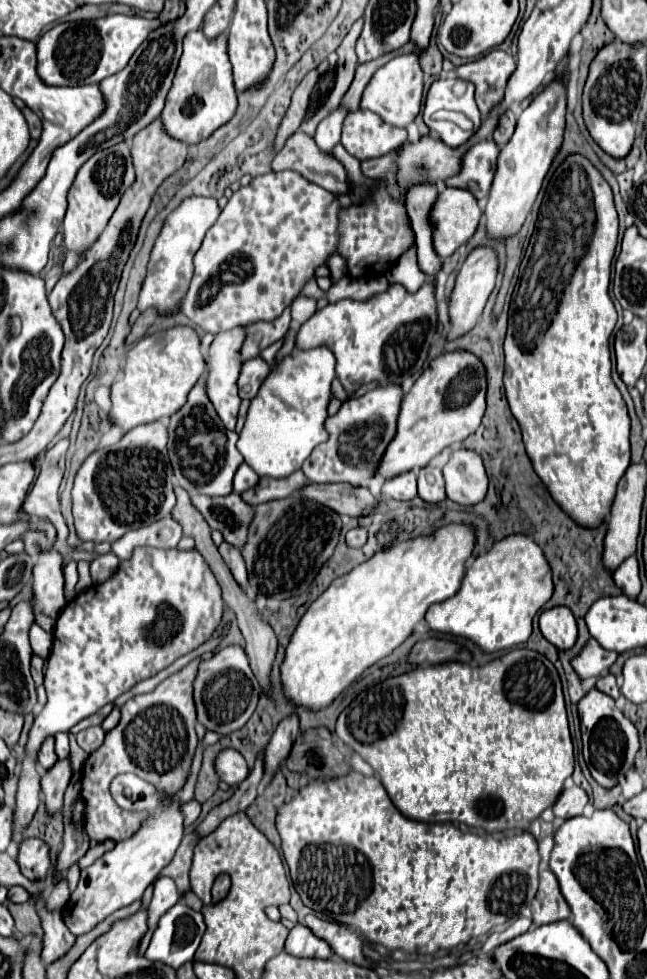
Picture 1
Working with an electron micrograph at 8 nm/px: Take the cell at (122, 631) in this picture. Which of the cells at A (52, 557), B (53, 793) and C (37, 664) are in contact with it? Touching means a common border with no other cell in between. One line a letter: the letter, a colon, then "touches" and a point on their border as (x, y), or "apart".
A: touches (62, 610)
B: touches (41, 787)
C: touches (43, 673)

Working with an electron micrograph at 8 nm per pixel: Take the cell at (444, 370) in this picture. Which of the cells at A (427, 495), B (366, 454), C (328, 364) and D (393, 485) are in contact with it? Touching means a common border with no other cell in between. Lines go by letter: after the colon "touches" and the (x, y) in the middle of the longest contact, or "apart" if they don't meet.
A: touches (423, 467)
B: touches (391, 437)
C: apart
D: touches (401, 474)

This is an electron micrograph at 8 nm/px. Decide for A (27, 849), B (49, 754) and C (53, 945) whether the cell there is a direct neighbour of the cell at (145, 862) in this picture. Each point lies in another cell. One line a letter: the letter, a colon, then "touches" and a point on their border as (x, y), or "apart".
A: apart
B: apart
C: touches (66, 925)

